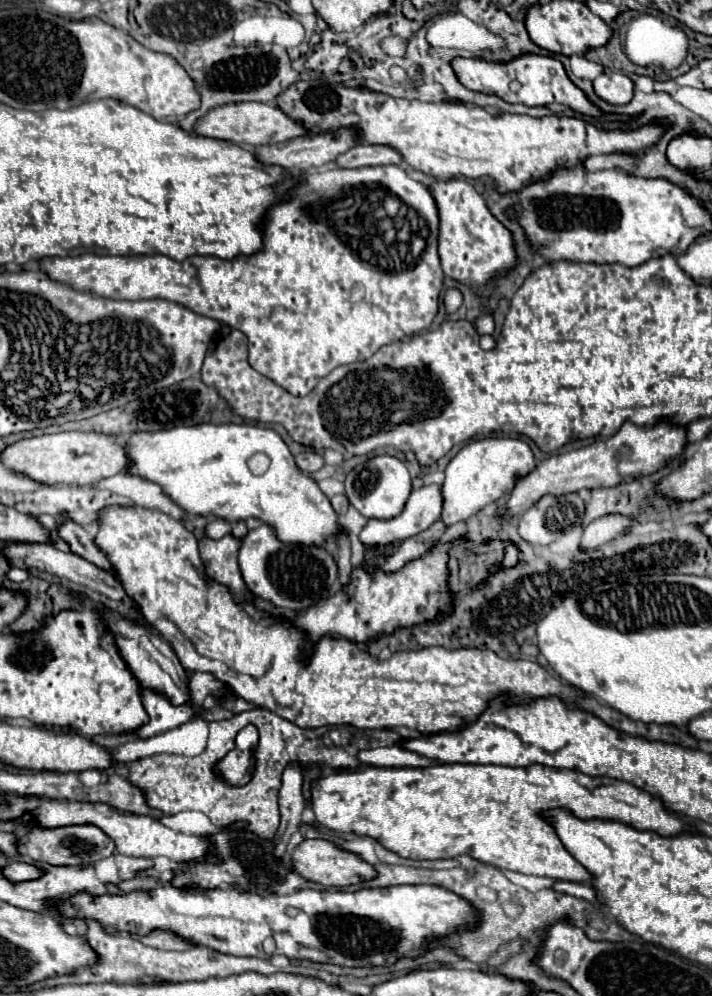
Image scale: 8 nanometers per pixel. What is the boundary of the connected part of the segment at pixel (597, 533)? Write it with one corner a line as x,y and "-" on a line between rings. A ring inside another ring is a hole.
609,514
599,520
593,520
583,532
583,548
585,550
597,548
597,546
617,538
619,534
623,534
629,526
631,526
631,522
619,514

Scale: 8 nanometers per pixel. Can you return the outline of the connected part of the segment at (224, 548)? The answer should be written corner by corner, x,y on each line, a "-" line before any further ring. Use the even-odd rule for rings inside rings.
231,534
223,536
221,540
211,540
211,538
199,540
199,554
201,554
201,560
205,564
209,578
229,586
237,600
241,600
245,592
245,582
237,566
239,544
241,540
233,538

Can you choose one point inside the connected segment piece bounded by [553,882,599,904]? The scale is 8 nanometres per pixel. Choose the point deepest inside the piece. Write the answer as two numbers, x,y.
584,891

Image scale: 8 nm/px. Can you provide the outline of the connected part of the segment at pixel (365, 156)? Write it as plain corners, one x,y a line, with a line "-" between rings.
359,144
337,158
341,168
361,168
361,166
381,166
381,164
401,164
403,156
391,146
383,144

